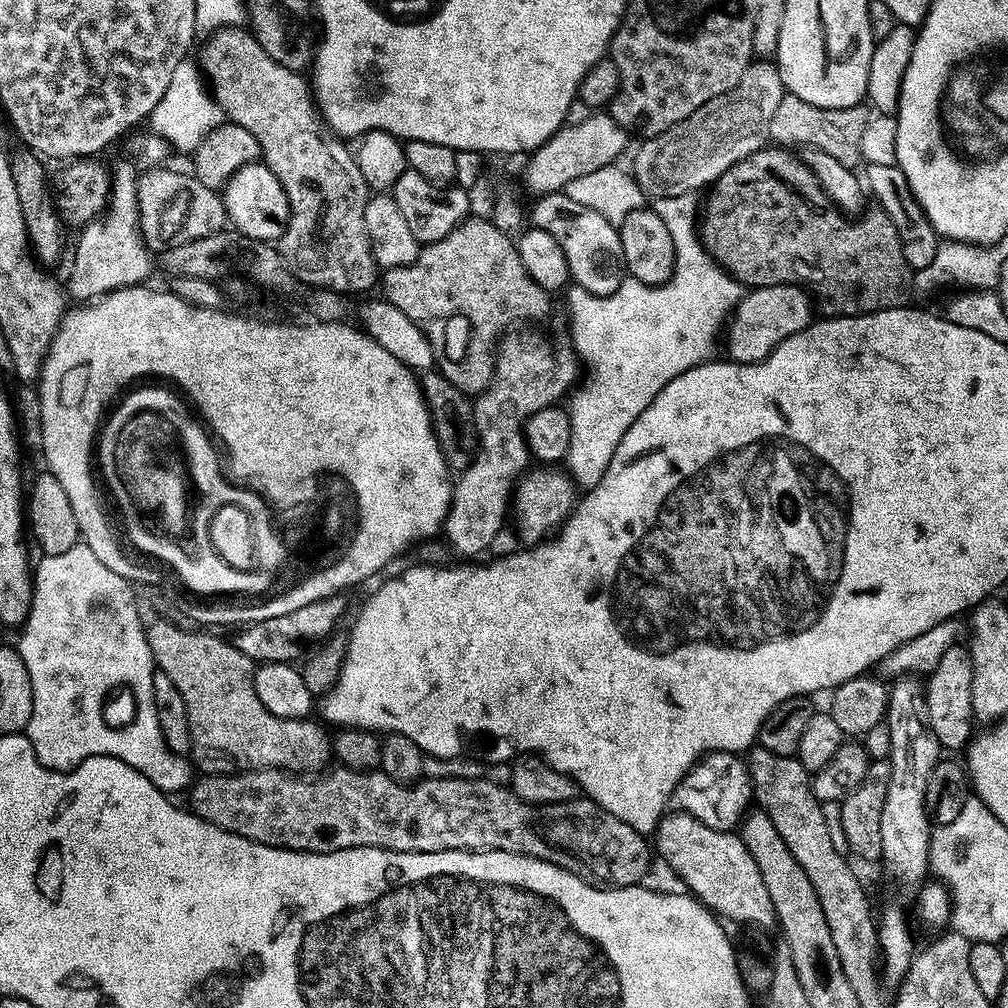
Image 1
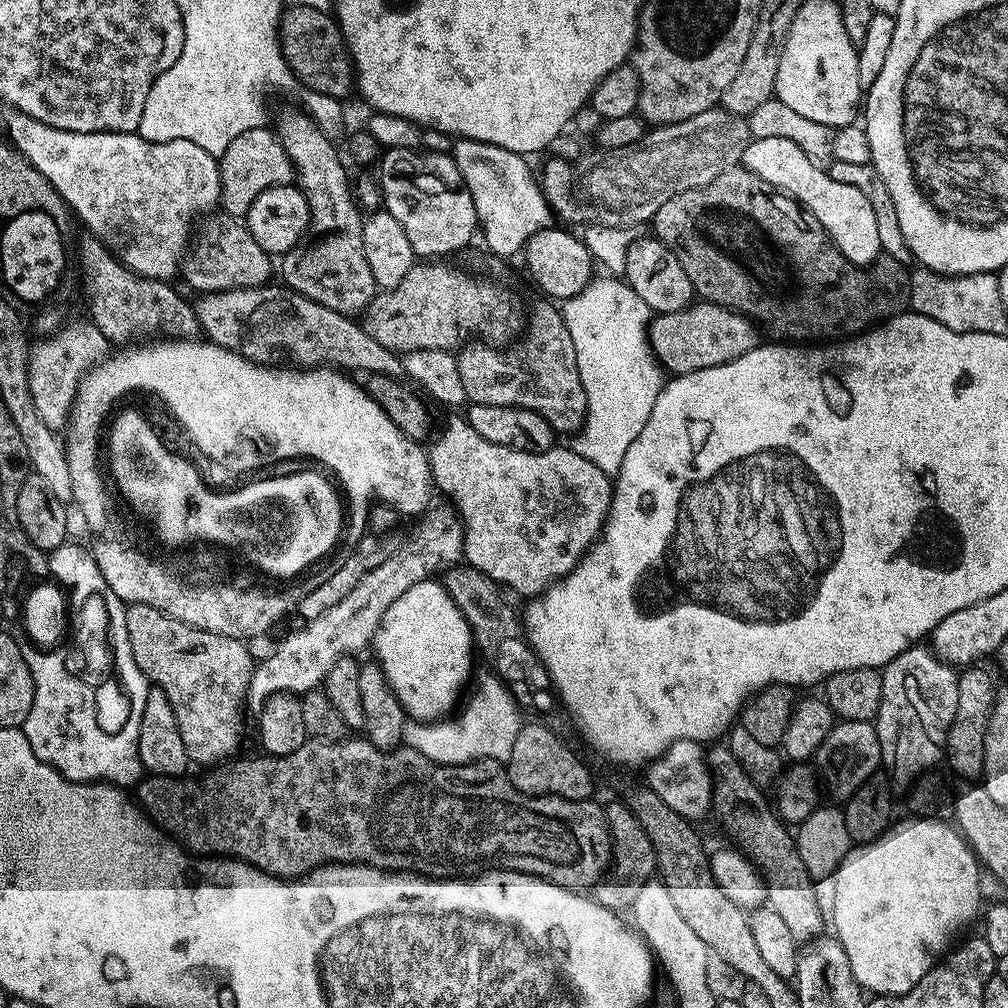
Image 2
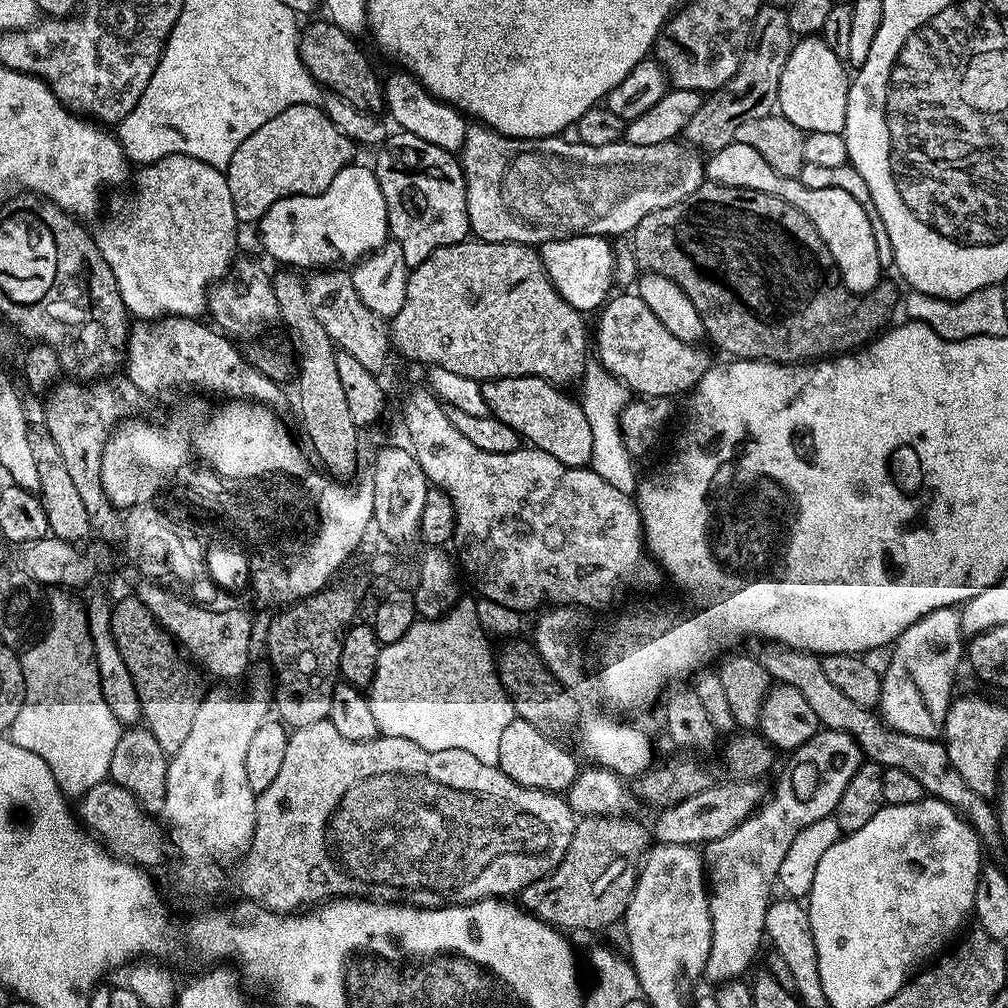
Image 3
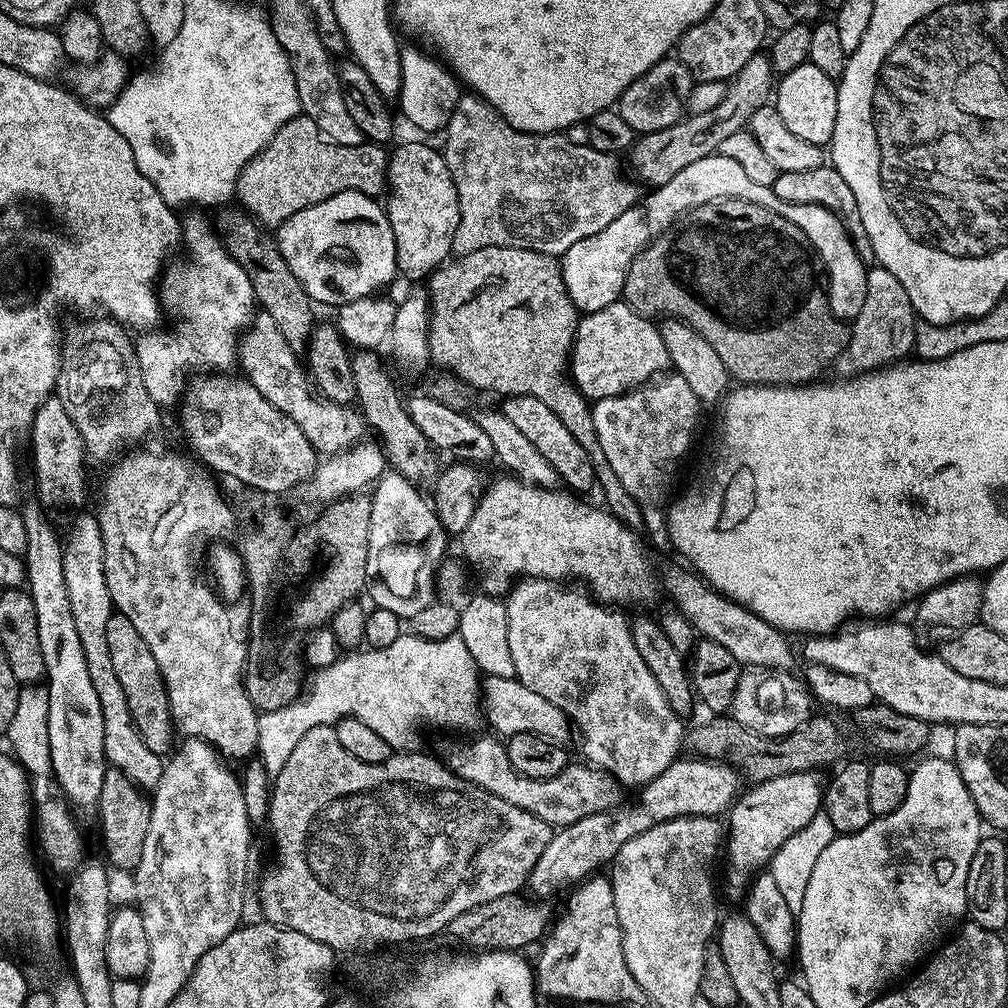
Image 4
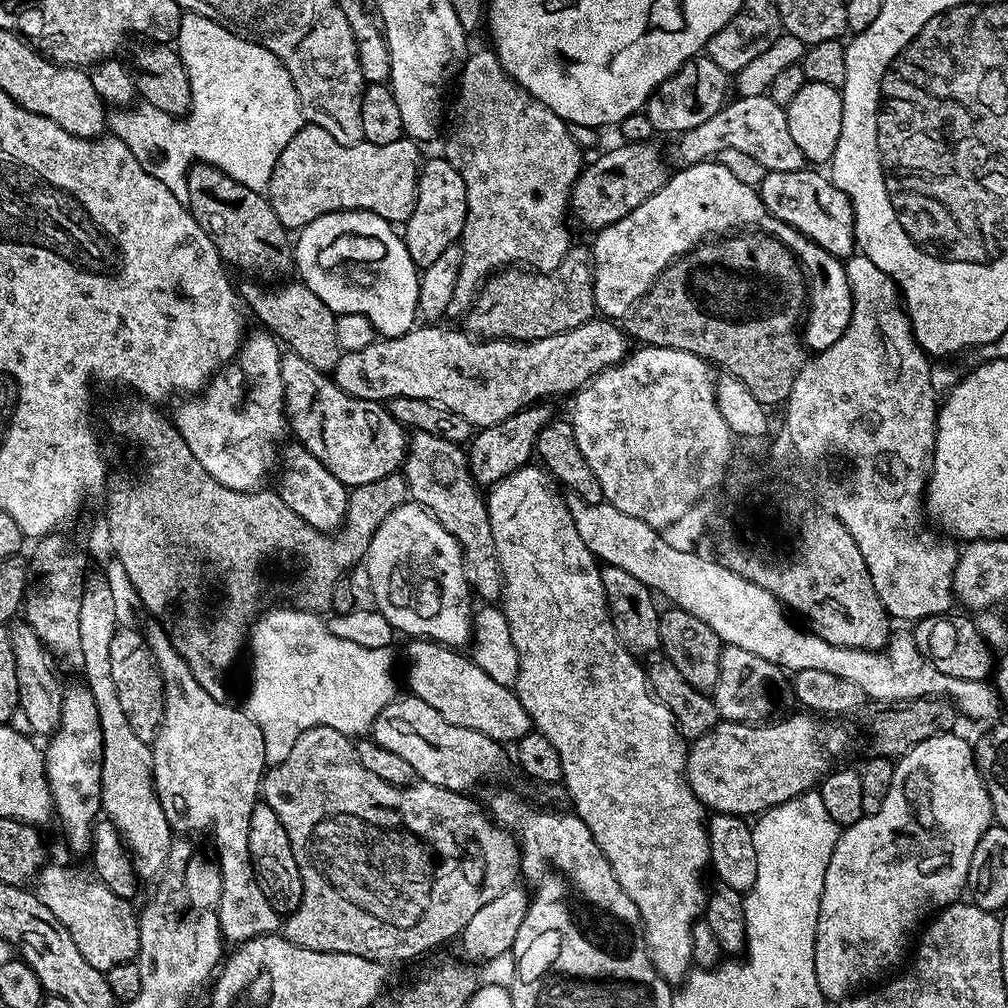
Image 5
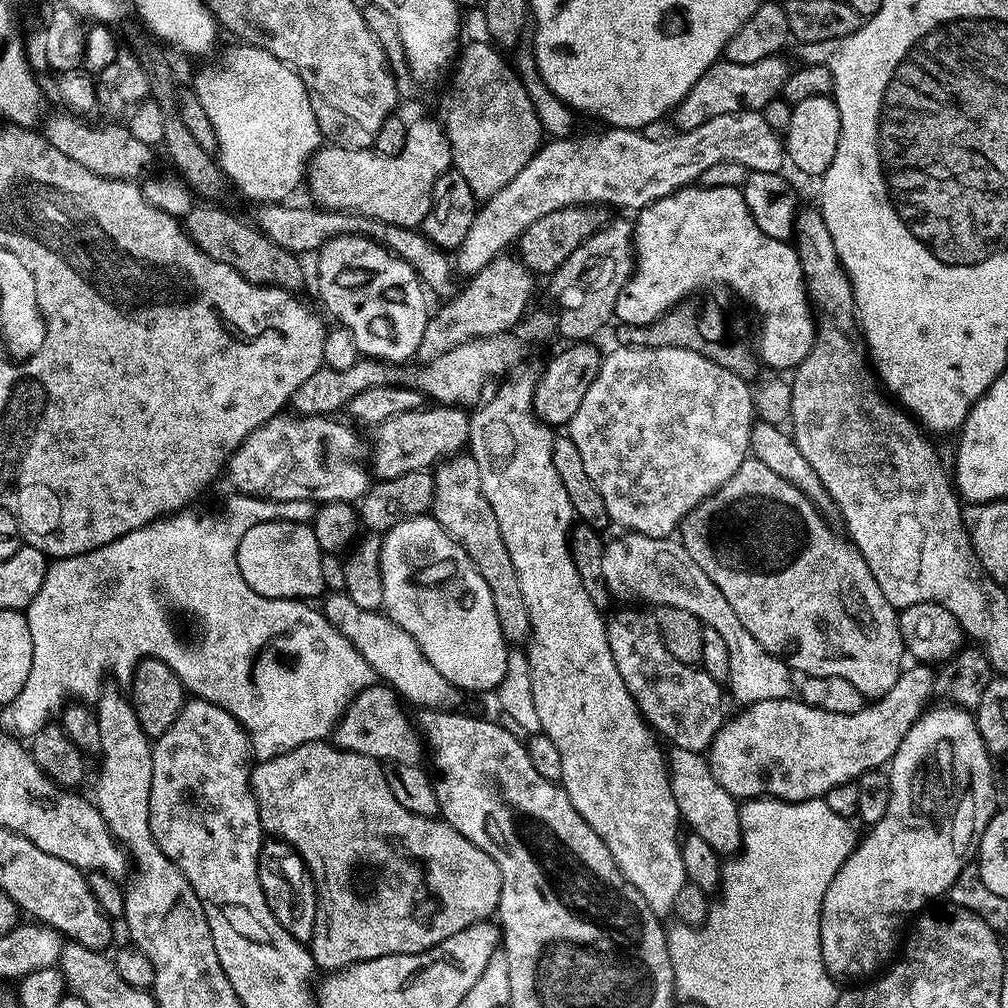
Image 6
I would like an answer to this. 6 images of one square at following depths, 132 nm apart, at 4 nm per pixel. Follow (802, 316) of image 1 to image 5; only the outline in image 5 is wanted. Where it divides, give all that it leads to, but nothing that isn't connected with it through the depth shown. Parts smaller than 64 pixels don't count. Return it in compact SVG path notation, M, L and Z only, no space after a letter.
M593 318L582 326L538 340L486 340L473 338L464 330L455 332L452 328L436 328L440 326L420 327L413 327L404 336L377 338L361 352L344 352L334 369L337 386L346 394L363 400L387 402L396 396L426 398L454 410L454 414L462 414L466 422L482 429L518 414L531 404L552 398L548 396L579 392L584 385L592 383L593 376L614 367L630 352L625 329L607 318Z

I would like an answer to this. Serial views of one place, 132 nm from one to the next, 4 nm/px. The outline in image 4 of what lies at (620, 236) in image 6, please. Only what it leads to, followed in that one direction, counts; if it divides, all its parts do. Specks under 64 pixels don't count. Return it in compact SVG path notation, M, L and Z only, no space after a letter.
M490 246L486 250L474 250L474 254L449 259L432 273L426 291L432 301L428 321L428 355L431 363L449 368L458 379L465 380L474 388L497 392L500 398L533 396L546 402L546 406L558 414L562 426L574 434L590 458L598 490L600 488L604 496L602 502L605 508L628 528L636 531L643 529L641 503L622 486L618 474L614 473L607 461L603 447L599 445L588 397L577 390L571 379L566 378L570 368L572 341L576 339L578 313L560 273L560 260L544 252L525 248Z

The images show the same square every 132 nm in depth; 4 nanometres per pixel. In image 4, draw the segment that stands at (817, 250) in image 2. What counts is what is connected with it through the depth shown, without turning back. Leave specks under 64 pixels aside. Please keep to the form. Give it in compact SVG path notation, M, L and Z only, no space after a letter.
M717 200L715 204L703 204L697 208L691 208L667 232L657 236L643 252L638 253L635 262L626 274L622 300L623 303L629 304L635 312L643 316L649 318L660 316L659 318L671 318L689 324L694 331L702 334L702 338L706 338L706 342L710 342L710 346L714 346L714 354L718 354L718 358L722 358L722 362L727 366L729 373L735 379L737 376L740 379L737 381L741 385L804 386L815 381L819 377L816 375L823 368L828 368L831 364L833 367L839 361L840 355L848 347L850 337L849 325L845 321L836 319L832 312L832 307L828 301L829 289L826 287L822 276L822 281L820 281L820 276L816 273L816 264L818 268L814 249L809 244L804 231L794 222L787 220L780 212L763 208L754 202L746 202L745 200Z

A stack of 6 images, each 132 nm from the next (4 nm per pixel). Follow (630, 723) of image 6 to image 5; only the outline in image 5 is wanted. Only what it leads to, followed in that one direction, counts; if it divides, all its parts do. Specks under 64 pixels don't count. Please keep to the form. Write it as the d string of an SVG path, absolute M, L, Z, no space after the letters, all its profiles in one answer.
M525 466L514 474L502 478L492 485L486 496L490 530L494 530L494 546L500 555L500 565L504 575L502 609L509 620L510 635L514 640L520 663L520 672L517 674L514 691L522 702L522 706L528 711L535 731L550 738L550 742L554 742L554 747L558 749L558 754L562 757L562 774L564 775L562 784L566 789L567 799L569 801L572 799L573 806L571 807L574 809L574 815L582 822L586 822L602 854L606 854L606 862L610 862L610 870L614 870L614 878L618 878L618 886L622 886L622 890L630 894L630 902L638 906L640 922L644 925L644 945L648 948L657 974L669 984L676 986L683 981L693 967L690 930L704 914L706 897L704 871L706 873L709 871L712 858L708 841L706 809L699 798L692 793L692 787L688 784L686 740L681 735L675 718L652 691L645 665L628 651L627 646L622 643L614 630L608 613L606 594L602 590L601 565L596 557L590 554L590 550L586 550L586 542L582 542L582 537L578 534L578 526L574 526L574 518L568 509L568 501L563 495L560 497L561 489L554 483L553 477L543 467L532 467Z

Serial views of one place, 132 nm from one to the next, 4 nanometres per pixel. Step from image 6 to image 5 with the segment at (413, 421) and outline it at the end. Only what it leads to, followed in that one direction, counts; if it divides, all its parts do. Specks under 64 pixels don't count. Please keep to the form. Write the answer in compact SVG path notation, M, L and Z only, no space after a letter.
M291 354L281 359L280 369L284 383L284 410L291 433L296 434L298 443L334 474L334 478L338 478L349 489L354 489L366 486L366 482L378 482L378 478L386 478L391 472L401 471L404 456L408 452L409 433L403 424L399 424L388 413L381 401L363 400L346 394L331 375L309 368L305 360Z

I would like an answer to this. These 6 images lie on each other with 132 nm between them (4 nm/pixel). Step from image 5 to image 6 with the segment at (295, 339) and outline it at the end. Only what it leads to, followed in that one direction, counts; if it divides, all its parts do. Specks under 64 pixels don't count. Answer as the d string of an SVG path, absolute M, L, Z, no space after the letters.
M200 202L197 208L189 207L182 217L184 233L191 238L194 246L202 254L210 254L218 262L226 262L242 278L255 284L269 284L272 288L284 288L287 292L299 293L304 284L304 268L300 265L301 257L297 253L270 242L259 228L239 220L232 212L224 208L215 208L212 202Z

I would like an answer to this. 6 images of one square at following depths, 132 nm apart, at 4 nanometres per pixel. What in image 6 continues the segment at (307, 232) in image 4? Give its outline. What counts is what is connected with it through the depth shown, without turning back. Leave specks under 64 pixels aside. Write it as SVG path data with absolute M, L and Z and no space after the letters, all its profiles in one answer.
M336 236L321 246L316 260L316 288L320 291L323 311L333 316L337 325L350 330L361 357L382 360L389 366L415 357L426 330L430 308L424 301L426 289L416 272L401 256L389 252L383 244L369 240L366 236Z

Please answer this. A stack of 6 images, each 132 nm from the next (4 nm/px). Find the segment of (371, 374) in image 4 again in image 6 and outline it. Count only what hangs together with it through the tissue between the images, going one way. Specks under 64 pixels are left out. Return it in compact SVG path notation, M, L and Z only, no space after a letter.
M457 454L441 460L432 472L434 480L434 498L430 509L431 516L466 550L470 562L482 574L482 582L490 586L490 598L494 598L494 614L498 614L498 626L509 645L523 645L532 633L530 613L526 611L526 601L522 598L522 585L518 582L518 570L510 562L506 542L502 542L502 530L498 530L498 518L482 494L482 473L478 471L478 462L471 454Z

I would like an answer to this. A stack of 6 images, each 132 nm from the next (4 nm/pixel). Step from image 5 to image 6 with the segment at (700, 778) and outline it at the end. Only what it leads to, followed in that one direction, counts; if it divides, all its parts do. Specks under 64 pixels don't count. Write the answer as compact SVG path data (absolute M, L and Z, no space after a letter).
M912 662L901 671L898 682L886 695L879 697L875 702L865 703L864 708L854 714L830 714L830 710L818 710L799 698L763 700L757 704L751 704L746 709L737 711L738 714L733 720L731 718L724 720L721 728L712 740L711 747L706 752L708 764L712 768L714 778L718 778L718 786L722 786L722 790L726 790L740 802L745 800L759 800L761 798L775 798L778 800L789 800L790 802L819 800L830 790L834 790L834 786L842 786L842 782L854 782L863 772L869 772L875 768L884 768L891 761L892 756L898 750L898 746L902 746L902 738L906 738L906 734L912 729L914 722L918 722L918 718L924 715L930 704L928 699L933 699L935 690L936 672L923 662Z

